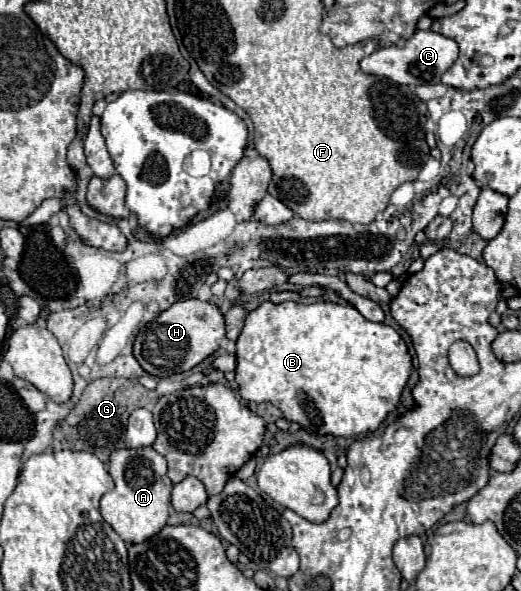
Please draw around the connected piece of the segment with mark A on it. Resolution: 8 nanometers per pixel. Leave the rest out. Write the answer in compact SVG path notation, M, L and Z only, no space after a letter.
M151 446L139 450L115 450L109 458L109 474L115 488L101 498L101 516L105 522L111 524L127 544L141 544L161 532L169 520L169 496L173 488L173 482L167 476L165 458Z

